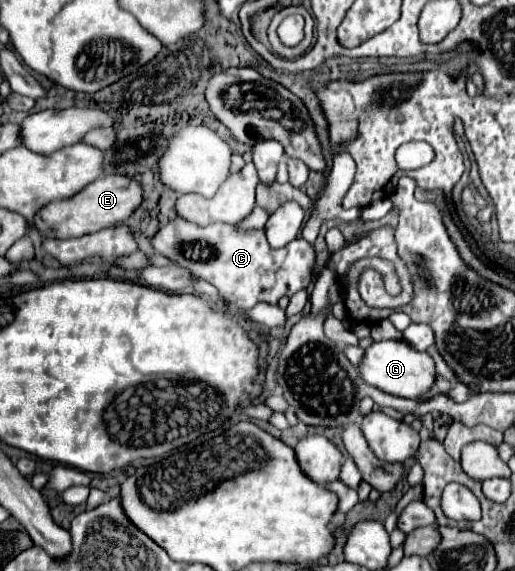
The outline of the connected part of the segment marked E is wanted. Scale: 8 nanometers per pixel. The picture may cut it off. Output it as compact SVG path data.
M105 175L95 183L89 183L85 191L77 193L73 199L63 199L57 203L49 203L49 207L41 209L41 215L35 219L35 227L39 229L41 237L83 237L87 233L97 233L111 225L123 223L129 219L143 201L143 187L137 179L127 175Z

